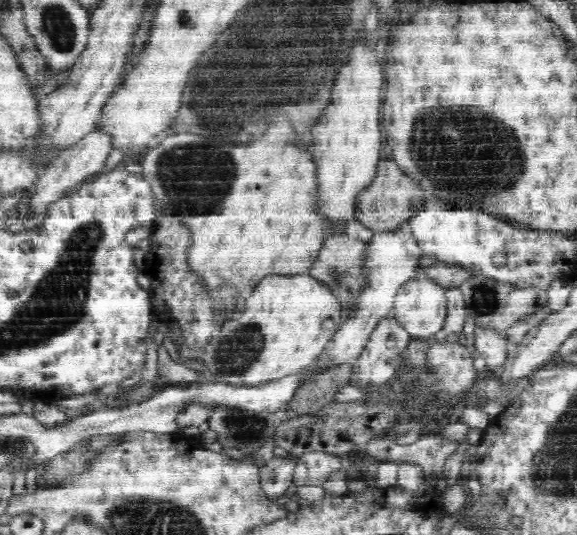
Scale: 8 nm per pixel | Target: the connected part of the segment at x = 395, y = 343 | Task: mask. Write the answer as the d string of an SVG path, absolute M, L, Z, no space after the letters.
M393 319L381 322L363 349L351 362L349 384L358 388L373 388L395 374L397 362L407 352L413 338Z

